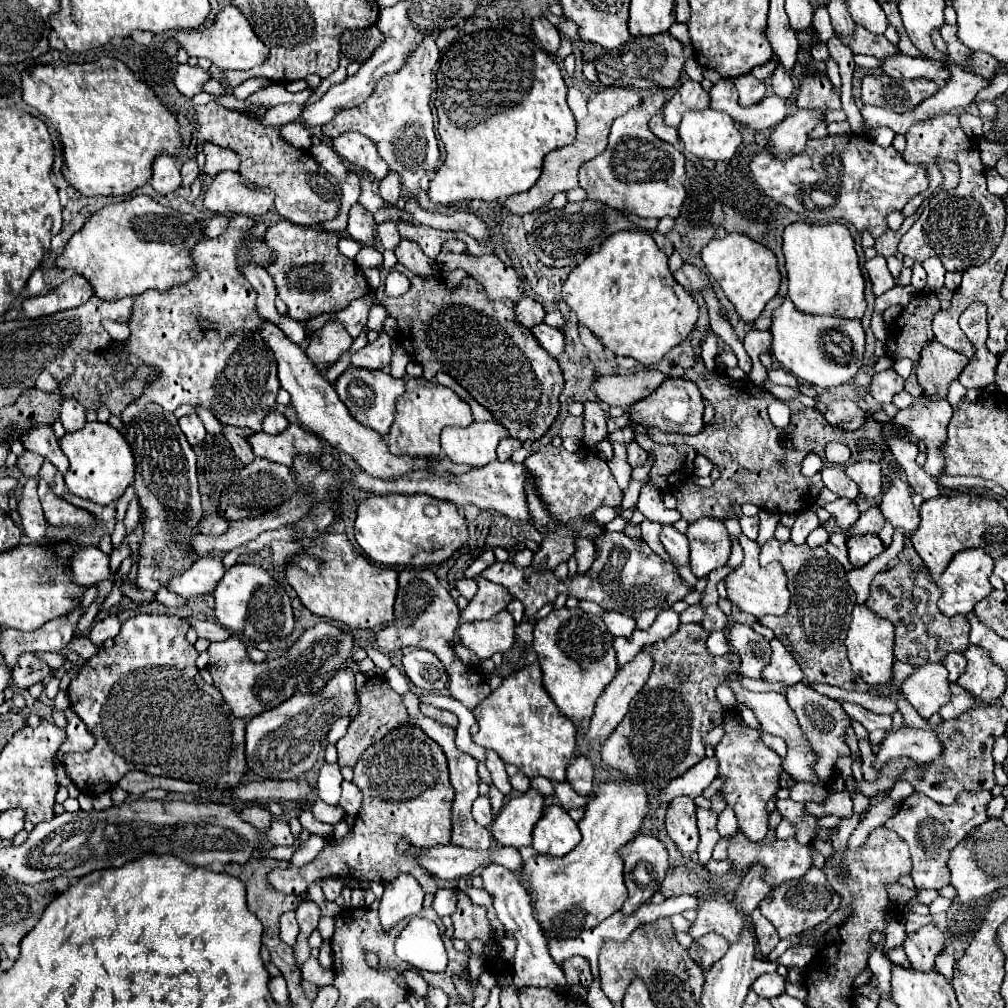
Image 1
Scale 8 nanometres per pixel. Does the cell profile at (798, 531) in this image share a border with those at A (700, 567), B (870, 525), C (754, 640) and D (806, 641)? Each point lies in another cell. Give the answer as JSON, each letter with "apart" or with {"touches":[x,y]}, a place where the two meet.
{"A":"apart","B":"apart","C":"apart","D":{"touches":[796,543]}}

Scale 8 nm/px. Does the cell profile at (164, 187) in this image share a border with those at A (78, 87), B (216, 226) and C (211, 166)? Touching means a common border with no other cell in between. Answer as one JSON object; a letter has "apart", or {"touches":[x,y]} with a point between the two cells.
{"A":{"touches":[156,157]},"B":"apart","C":"apart"}

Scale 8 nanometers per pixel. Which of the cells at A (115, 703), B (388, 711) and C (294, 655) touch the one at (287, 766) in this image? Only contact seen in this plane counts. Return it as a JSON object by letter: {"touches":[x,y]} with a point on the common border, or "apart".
{"A":{"touches":[245,745]},"B":{"touches":[356,695]},"C":{"touches":[273,707]}}

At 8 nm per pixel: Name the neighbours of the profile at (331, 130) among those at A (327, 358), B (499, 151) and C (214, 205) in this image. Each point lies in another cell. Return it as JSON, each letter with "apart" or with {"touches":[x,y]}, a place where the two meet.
{"A":"apart","B":{"touches":[435,75]},"C":"apart"}

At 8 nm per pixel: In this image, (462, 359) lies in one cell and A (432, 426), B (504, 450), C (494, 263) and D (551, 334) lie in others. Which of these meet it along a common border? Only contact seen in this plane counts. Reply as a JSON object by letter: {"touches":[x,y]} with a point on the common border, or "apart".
{"A":{"touches":[428,379]},"B":{"touches":[517,438]},"C":{"touches":[486,291]},"D":{"touches":[541,345]}}

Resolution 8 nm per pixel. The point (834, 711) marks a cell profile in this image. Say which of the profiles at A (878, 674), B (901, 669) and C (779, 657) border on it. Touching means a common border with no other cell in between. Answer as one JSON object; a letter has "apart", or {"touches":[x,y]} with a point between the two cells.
{"A":"apart","B":"apart","C":{"touches":[795,683]}}

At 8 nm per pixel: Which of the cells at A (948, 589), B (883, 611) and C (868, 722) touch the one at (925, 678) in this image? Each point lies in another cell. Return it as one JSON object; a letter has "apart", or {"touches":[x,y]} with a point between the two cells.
{"A":"apart","B":{"touches":[928,663]},"C":"apart"}

